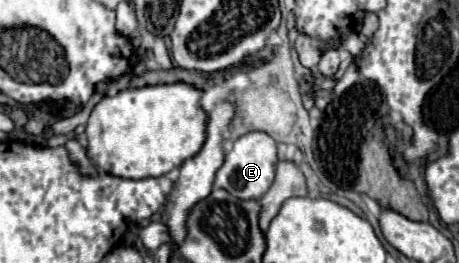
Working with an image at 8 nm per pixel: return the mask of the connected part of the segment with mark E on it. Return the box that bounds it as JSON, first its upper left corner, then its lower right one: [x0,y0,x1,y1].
[214,132,278,200]

